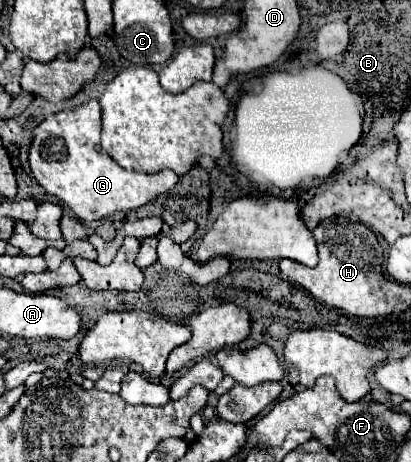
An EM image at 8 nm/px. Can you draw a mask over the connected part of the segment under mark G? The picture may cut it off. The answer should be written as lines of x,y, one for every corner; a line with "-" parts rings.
91,99
89,103
81,105
79,109
65,109
57,115
49,115
37,129
33,135
33,143
31,143
31,151
29,151
29,165
31,171
35,175
35,179
39,181
39,185
43,185
47,189
47,193
55,195
65,207
69,207
81,221
97,221
103,217
109,217
117,211
129,211
129,209
137,209
145,203
149,203
151,199
155,199
157,195
171,191
179,177
173,171
159,171
159,173
137,173
137,171
127,171
123,167
119,167
107,153
103,153
101,145
99,145
99,133
101,133
101,105
99,101

